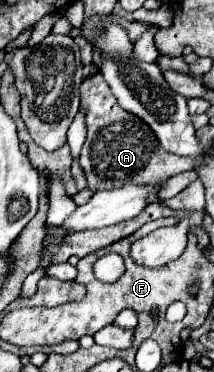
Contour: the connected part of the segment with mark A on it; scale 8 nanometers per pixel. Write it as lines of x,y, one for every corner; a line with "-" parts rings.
102,74
86,78
80,86
80,96
82,96
82,108
86,110
86,128
88,128
88,136
80,152
80,166
86,174
88,190
92,192
114,190
128,184
156,186
156,182
162,182
170,176
194,168
192,158
182,158
164,152
164,148
156,142
152,130
140,118
118,106

